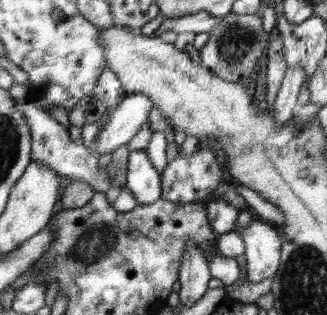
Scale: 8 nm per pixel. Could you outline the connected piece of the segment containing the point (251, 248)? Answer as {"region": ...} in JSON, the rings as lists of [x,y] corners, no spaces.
{"region":[[[255,218],[248,227],[234,227],[245,242],[245,276],[254,283],[273,277],[281,264],[279,228]]]}

